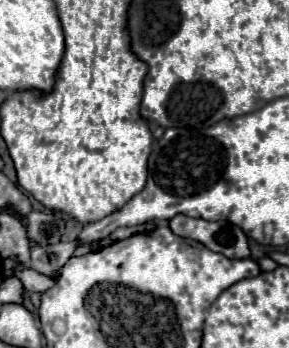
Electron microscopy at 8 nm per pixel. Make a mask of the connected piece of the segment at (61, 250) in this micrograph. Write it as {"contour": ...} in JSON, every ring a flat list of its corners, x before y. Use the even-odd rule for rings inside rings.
{"contour":[[59,242,53,246,37,246,31,244,31,264,29,268,33,268,39,274,51,276,57,270,63,268,63,264,73,256,73,252,79,248,79,242]]}

